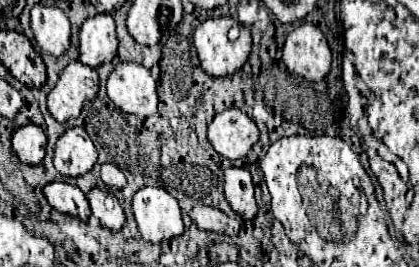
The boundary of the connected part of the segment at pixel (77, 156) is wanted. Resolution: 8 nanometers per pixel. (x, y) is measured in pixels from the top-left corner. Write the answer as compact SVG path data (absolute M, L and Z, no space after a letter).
M83 128L65 130L55 146L55 168L63 176L83 176L97 162L97 150Z

